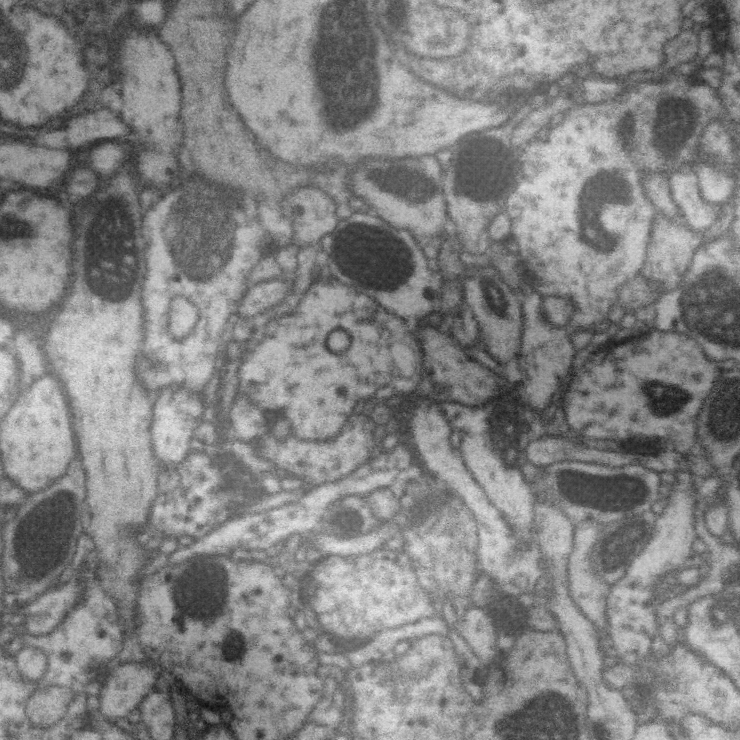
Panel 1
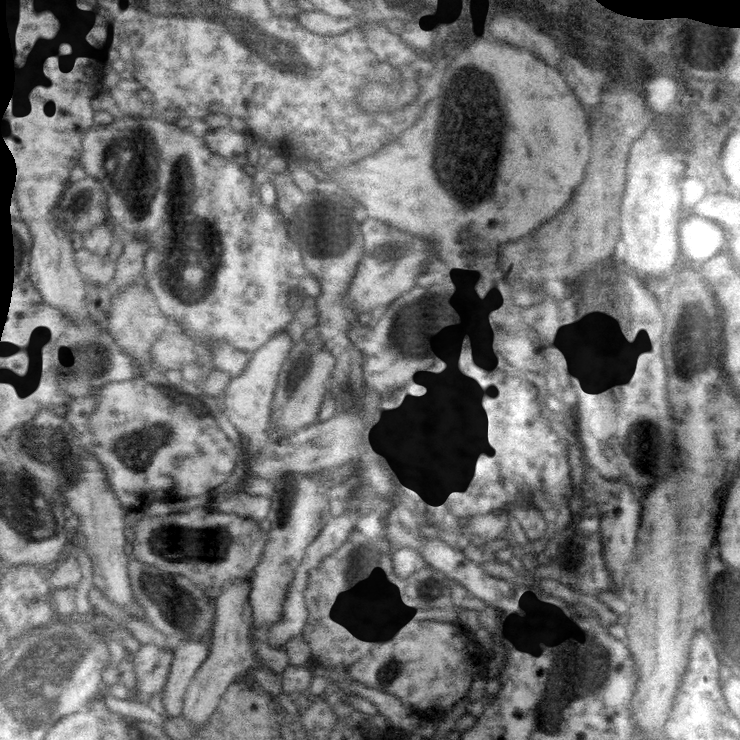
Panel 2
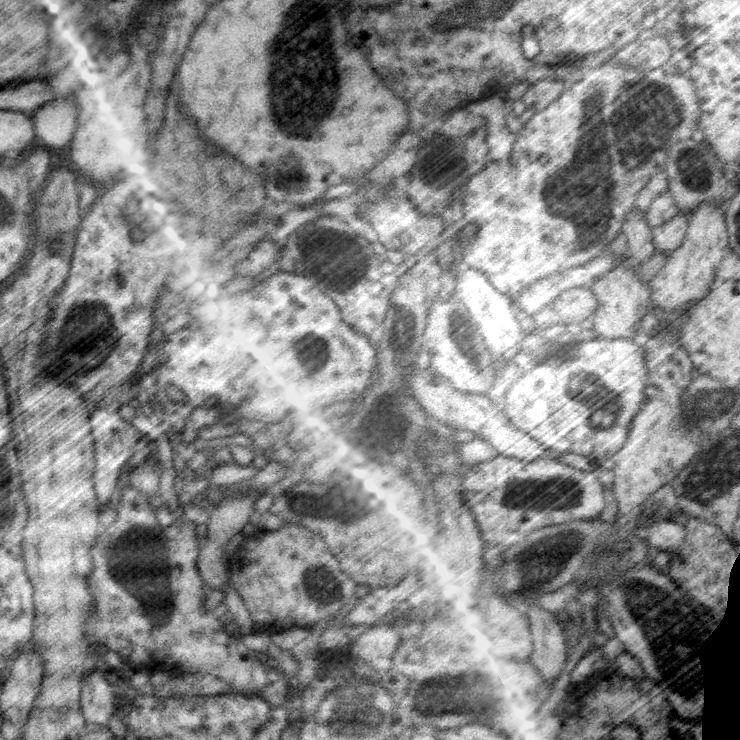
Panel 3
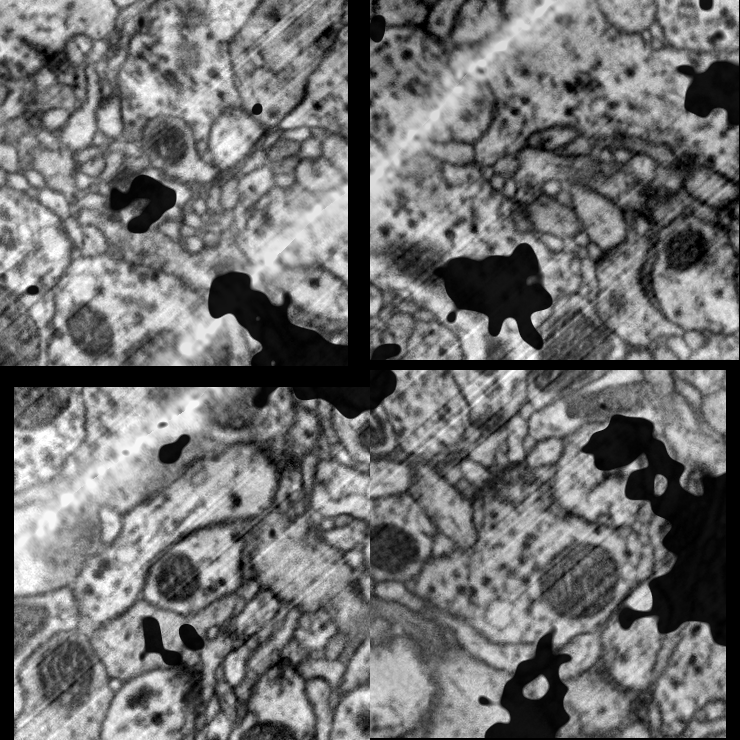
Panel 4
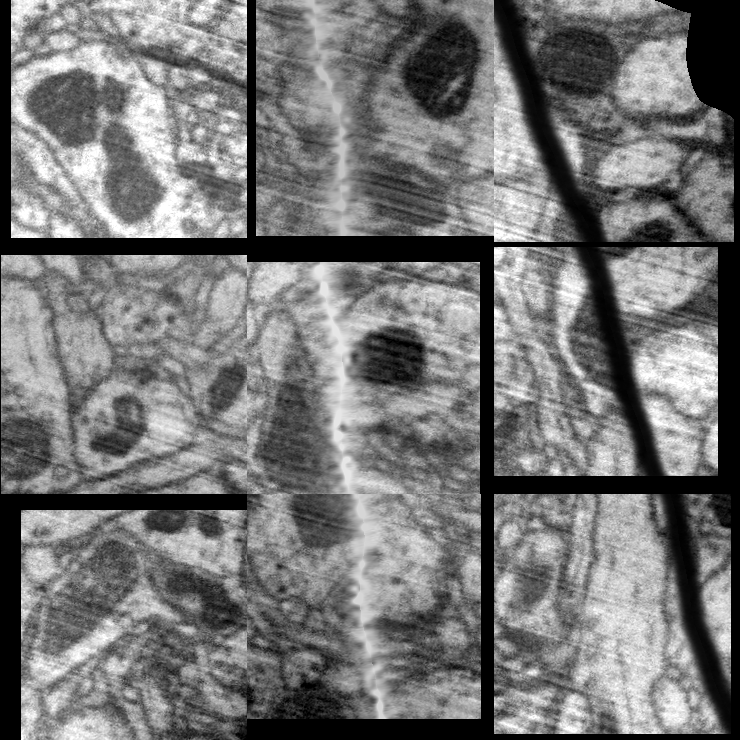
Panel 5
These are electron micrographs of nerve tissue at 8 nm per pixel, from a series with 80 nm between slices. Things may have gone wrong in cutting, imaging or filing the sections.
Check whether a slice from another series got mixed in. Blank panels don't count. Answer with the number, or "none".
4

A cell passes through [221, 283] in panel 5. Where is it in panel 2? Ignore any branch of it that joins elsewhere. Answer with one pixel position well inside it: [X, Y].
[249, 396]

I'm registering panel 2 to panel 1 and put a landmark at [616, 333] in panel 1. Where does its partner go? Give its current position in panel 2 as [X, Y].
[182, 385]

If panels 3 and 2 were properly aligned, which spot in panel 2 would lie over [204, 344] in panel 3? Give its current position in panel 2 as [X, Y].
[534, 445]

